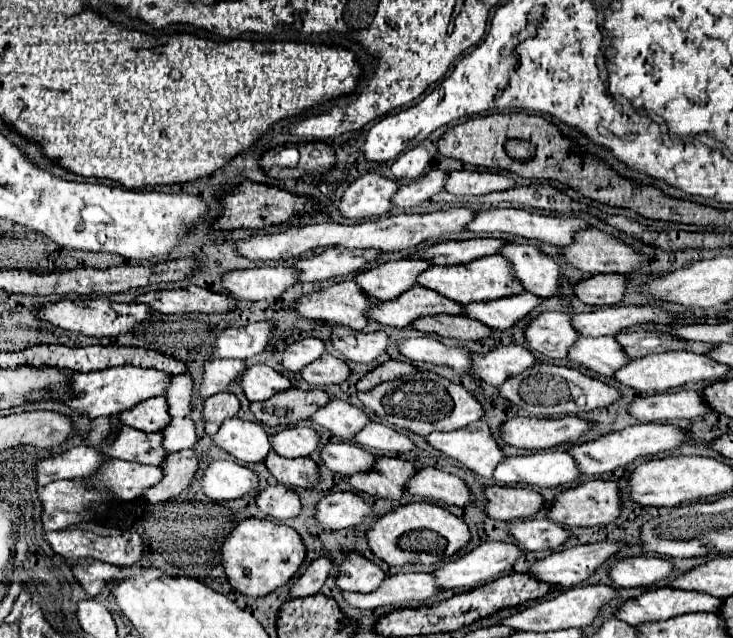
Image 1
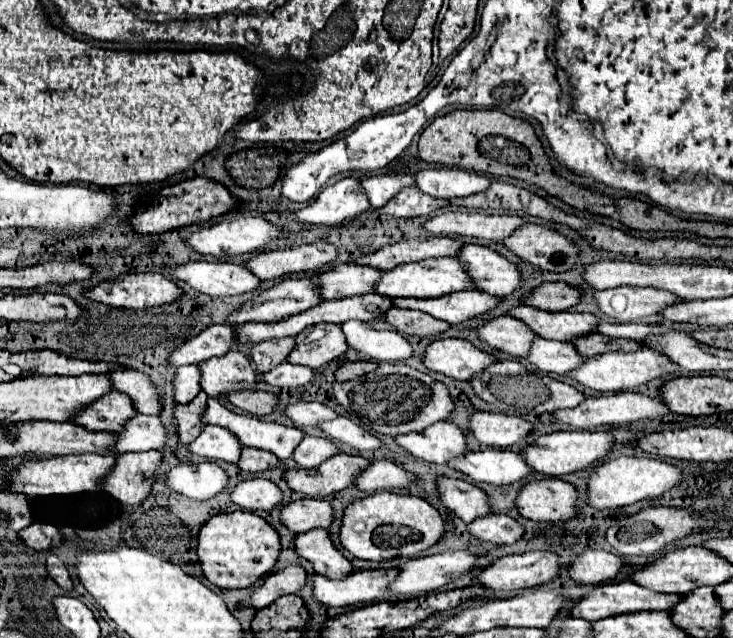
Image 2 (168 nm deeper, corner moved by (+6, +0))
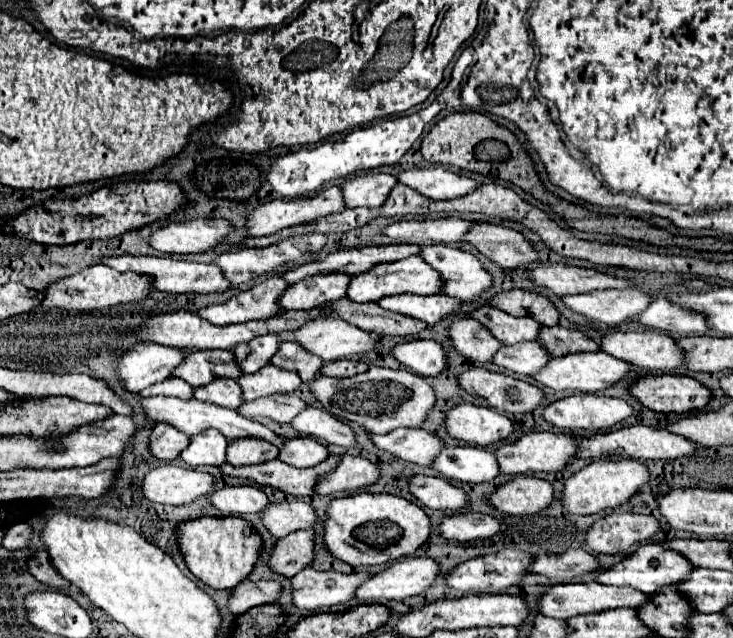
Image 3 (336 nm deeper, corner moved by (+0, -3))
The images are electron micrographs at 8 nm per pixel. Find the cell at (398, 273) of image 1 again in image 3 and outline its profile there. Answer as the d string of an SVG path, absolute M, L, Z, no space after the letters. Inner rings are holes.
M345 273L307 277L299 283L289 285L279 303L283 309L313 309L317 305L337 301L345 297L345 287L349 287L349 277L351 275Z

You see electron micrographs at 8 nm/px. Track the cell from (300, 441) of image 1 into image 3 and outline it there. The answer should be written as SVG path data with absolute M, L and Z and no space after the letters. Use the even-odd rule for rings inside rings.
M149 397L149 399L143 399L143 407L145 407L145 413L149 415L151 421L155 421L155 423L159 423L159 421L171 423L173 427L177 427L179 431L183 431L189 437L197 435L197 431L217 429L229 441L245 439L245 437L255 437L255 439L265 439L269 443L273 443L275 447L281 447L281 443L285 443L285 437L273 433L265 425L261 425L261 423L257 423L253 419L245 419L237 411L231 411L231 409L225 409L225 407L217 407L213 403L205 403L205 401L197 401L197 399L183 401L183 399L175 399L175 397Z

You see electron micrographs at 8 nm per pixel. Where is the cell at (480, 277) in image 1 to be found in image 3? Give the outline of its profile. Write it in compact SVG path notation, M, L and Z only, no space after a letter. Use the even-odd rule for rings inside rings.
M407 257L397 263L383 263L379 267L373 267L361 275L353 275L347 297L357 303L367 303L367 301L377 301L389 295L401 295L401 293L413 293L413 295L437 295L441 293L441 275L429 267L421 257Z

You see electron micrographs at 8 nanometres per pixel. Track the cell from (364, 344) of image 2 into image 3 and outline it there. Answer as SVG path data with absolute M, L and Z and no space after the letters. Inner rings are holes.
M337 317L311 321L297 331L281 333L281 341L297 341L325 361L343 359L347 355L377 353L379 345L373 335Z

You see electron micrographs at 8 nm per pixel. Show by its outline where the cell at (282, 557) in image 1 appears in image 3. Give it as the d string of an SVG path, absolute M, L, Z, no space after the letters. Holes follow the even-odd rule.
M201 517L177 527L177 539L191 573L213 589L233 589L255 569L263 539L243 517Z

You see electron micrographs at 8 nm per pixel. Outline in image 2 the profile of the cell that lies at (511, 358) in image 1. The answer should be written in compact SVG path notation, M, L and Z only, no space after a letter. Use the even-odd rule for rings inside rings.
M457 338L433 340L423 352L423 364L429 372L439 372L457 380L471 380L471 376L483 372L495 358L477 350L471 342Z

